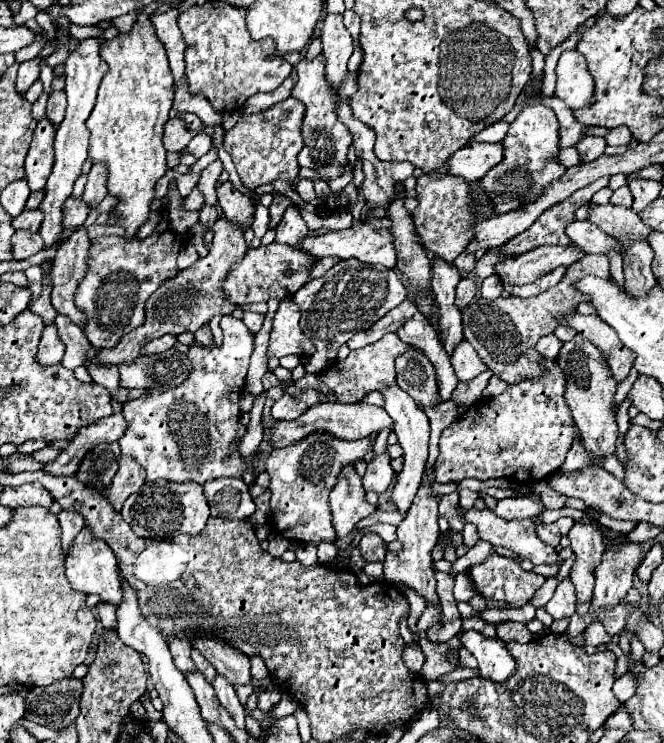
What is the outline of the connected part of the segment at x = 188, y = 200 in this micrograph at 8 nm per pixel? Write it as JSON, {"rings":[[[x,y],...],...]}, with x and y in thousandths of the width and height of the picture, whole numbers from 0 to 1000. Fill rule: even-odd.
{"rings":[[[289,256],[277,269],[274,269],[274,277],[277,280],[283,280],[283,283],[301,283],[304,277],[307,277],[307,266],[304,266],[304,261],[301,261],[301,256]]]}

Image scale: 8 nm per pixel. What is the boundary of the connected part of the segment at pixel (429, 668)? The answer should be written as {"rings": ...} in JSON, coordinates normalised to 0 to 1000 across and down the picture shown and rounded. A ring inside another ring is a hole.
{"rings":[[[693,848],[682,859],[672,865],[651,867],[642,856],[636,856],[636,864],[633,864],[633,872],[642,883],[642,891],[633,902],[633,910],[642,915],[642,918],[651,918],[651,915],[660,915],[663,910],[669,907],[678,907],[684,903],[691,894],[691,884],[687,888],[672,888],[669,880],[681,875],[691,875],[694,871],[693,856],[697,849]]]}

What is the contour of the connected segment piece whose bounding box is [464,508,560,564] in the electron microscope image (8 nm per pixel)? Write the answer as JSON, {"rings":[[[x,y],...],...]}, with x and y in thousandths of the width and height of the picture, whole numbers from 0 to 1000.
{"rings":[[[717,684],[699,686],[699,697],[702,703],[717,705],[723,724],[741,735],[765,738],[804,759],[837,759],[843,754],[837,738],[816,732],[816,727],[807,724],[801,700],[759,700],[741,686]]]}

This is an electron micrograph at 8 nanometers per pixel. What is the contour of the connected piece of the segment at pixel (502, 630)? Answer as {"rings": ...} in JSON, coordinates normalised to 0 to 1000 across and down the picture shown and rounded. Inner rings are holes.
{"rings":[[[759,834],[759,837],[747,837],[744,840],[750,859],[759,864],[798,864],[804,861],[804,853],[792,845],[792,840],[783,837],[771,837],[771,834]]]}

